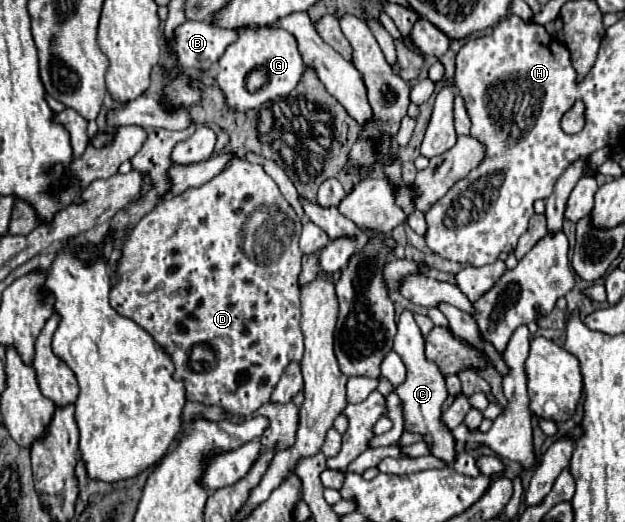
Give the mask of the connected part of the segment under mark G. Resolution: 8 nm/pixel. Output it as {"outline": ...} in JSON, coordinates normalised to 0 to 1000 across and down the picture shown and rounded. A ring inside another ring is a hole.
{"outline":[[[426,48],[387,59],[381,75],[365,86],[349,117],[346,159],[362,182],[362,197],[374,213],[400,213],[426,193],[454,186],[470,174],[483,151],[486,128],[490,125],[483,117],[470,67],[464,67],[458,56]]]}

